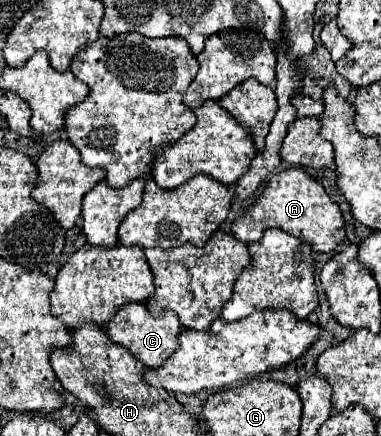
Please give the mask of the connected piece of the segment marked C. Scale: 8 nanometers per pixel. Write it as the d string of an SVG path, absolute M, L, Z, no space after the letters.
M125 303L115 311L111 321L107 323L107 335L111 341L123 345L133 353L135 359L139 359L145 367L157 367L163 363L169 355L173 355L177 343L175 335L181 331L181 323L173 311L161 311L157 317L149 313L149 309L143 303Z

